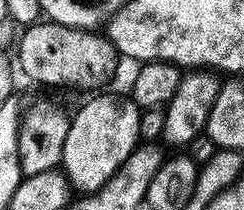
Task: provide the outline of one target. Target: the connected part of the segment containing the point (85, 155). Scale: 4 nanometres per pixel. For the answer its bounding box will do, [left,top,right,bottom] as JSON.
[61,95,142,193]

